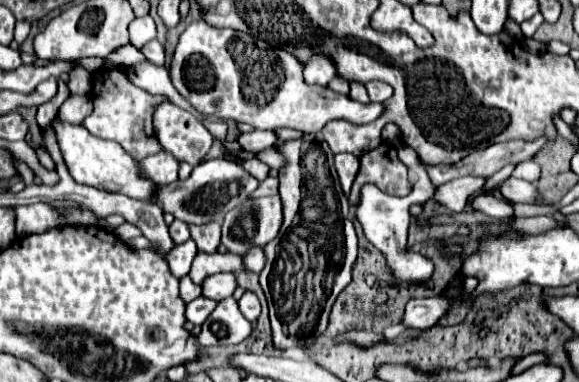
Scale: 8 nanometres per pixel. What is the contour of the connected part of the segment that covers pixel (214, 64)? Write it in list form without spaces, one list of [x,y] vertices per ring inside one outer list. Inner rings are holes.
[[[196,21],[180,35],[170,79],[178,93],[186,97],[202,115],[234,119],[256,129],[292,127],[306,133],[320,133],[330,121],[342,119],[352,125],[366,125],[382,113],[380,103],[362,105],[328,87],[306,85],[302,67],[288,51],[260,49],[256,39],[234,29],[218,29],[206,21]]]

